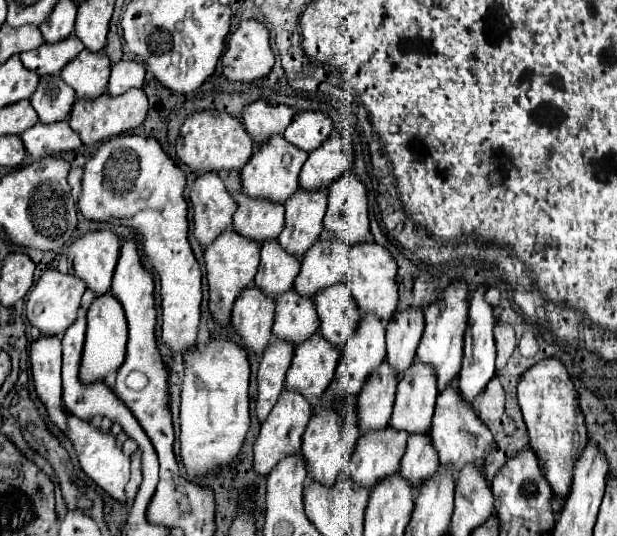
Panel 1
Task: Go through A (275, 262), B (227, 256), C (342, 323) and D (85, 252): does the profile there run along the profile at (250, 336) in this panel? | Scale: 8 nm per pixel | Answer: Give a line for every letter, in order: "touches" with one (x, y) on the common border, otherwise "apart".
A: touches (262, 290)
B: touches (233, 304)
C: apart
D: apart

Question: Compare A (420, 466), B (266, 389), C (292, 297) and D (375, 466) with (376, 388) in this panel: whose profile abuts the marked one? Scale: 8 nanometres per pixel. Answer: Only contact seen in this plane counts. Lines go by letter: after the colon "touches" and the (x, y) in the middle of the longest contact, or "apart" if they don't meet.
A: apart
B: apart
C: apart
D: touches (375, 430)

